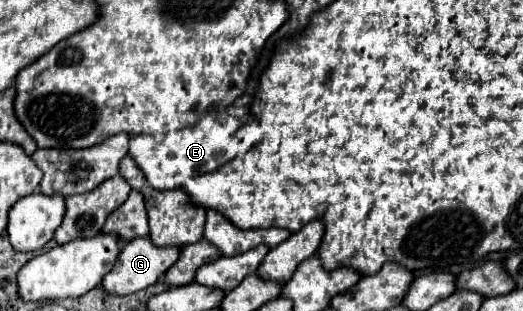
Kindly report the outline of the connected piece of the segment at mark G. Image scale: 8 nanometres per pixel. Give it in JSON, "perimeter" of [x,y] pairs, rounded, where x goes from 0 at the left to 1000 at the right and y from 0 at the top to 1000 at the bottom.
{"perimeter":[[[285,762],[254,768],[235,794],[216,865],[197,891],[193,923],[208,949],[247,949],[247,942],[281,929],[327,859],[327,846],[331,846],[331,833],[338,833],[338,820],[342,820],[338,794],[293,794],[293,781],[285,781]]]}

